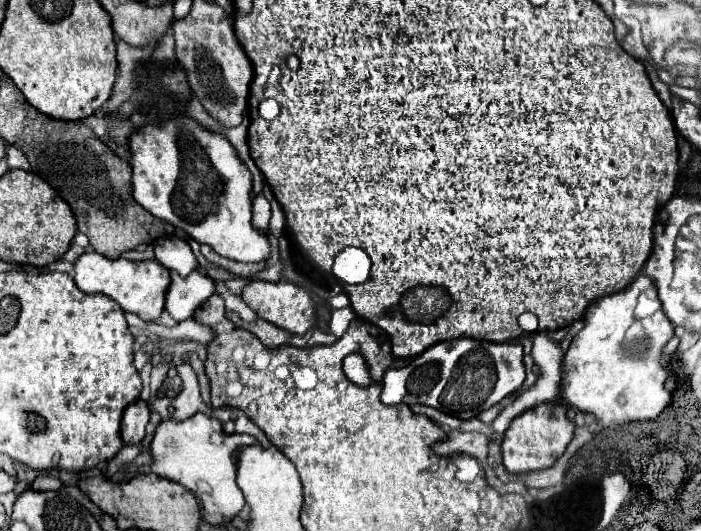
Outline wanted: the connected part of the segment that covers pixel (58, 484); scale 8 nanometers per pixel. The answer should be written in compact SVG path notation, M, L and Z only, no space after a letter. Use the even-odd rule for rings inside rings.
M38 476L38 478L32 482L32 488L38 490L38 492L44 492L44 490L60 490L62 486L64 486L62 480L50 478L50 476Z

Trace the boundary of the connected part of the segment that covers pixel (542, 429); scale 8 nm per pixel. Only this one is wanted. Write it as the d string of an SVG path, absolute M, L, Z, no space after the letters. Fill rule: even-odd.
M558 402L538 404L538 408L532 408L530 412L516 416L510 428L504 432L502 458L506 470L522 474L522 472L550 468L564 454L568 442L572 440L572 434L574 434L574 420L568 418L568 408L564 404Z

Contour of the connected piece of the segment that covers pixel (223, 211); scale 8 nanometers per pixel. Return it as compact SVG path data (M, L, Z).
M186 114L168 116L162 124L146 124L134 130L128 140L132 152L132 196L152 216L182 228L200 244L212 246L220 256L236 262L262 262L270 258L266 232L252 226L252 174L224 134L210 132Z

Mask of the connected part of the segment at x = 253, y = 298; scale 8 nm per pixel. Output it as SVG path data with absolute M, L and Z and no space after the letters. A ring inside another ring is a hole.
M252 280L242 290L242 300L266 322L272 322L274 326L294 334L304 336L308 330L316 326L316 308L312 296L294 282L264 282L264 280Z

